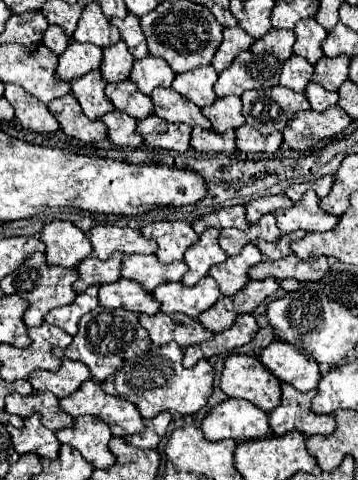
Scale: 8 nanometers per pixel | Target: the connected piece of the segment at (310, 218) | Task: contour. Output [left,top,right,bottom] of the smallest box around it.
[275,190,337,234]

